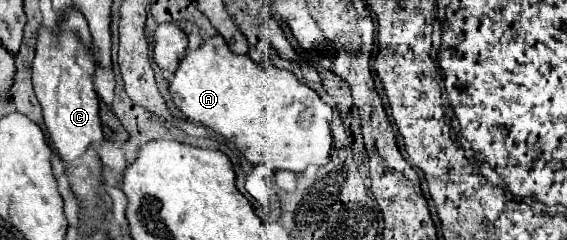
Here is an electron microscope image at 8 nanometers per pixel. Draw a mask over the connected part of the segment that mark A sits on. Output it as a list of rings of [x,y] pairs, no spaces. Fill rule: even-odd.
[[[214,34],[208,42],[200,44],[196,50],[188,48],[184,58],[178,62],[178,70],[170,80],[170,96],[176,108],[190,120],[210,126],[214,132],[232,140],[238,150],[252,164],[268,164],[274,170],[286,168],[292,172],[304,172],[306,166],[324,166],[332,152],[330,120],[332,108],[320,100],[320,96],[302,84],[292,72],[278,70],[272,64],[260,68],[246,54],[234,54],[222,36]]]

